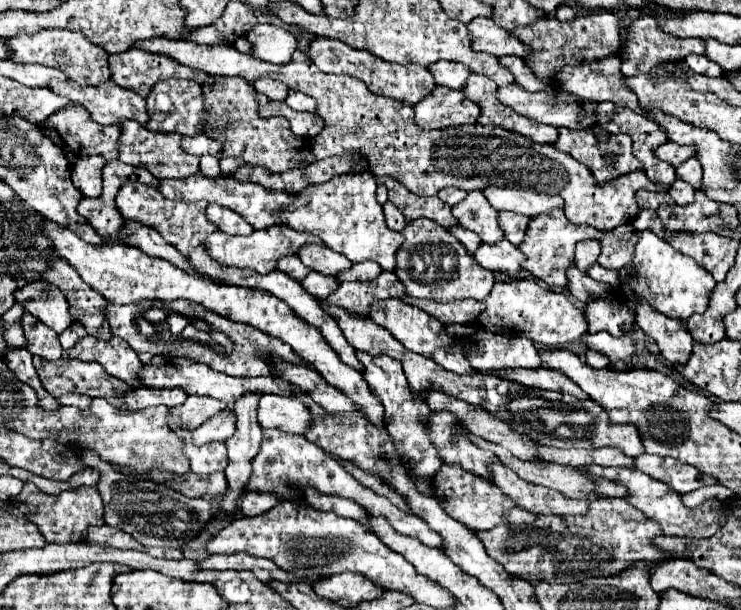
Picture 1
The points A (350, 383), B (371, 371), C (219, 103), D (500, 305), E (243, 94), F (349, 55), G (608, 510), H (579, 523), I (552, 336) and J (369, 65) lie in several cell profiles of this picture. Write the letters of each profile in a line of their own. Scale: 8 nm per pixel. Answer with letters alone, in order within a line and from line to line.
A
B
C E
D I
F J
G H

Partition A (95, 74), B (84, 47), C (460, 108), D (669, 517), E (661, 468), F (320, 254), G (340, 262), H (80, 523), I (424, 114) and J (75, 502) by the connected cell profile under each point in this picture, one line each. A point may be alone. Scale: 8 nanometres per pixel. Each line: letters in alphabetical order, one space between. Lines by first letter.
A B
C I
D
E
F G
H J

